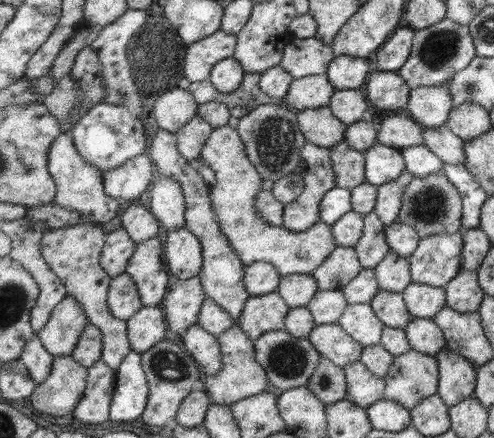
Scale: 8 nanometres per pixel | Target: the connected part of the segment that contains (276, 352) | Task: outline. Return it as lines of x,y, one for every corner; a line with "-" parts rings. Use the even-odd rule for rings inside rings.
286,329
267,332
255,340
255,356
260,365
267,371
271,384
282,391
307,386
322,358
321,353
312,345
309,338
296,337

